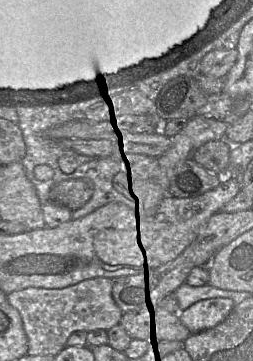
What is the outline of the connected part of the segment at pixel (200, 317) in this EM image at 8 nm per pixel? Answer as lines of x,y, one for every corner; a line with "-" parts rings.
211,298
194,303
180,314
180,322
190,331
198,333
223,322
235,307
230,298

